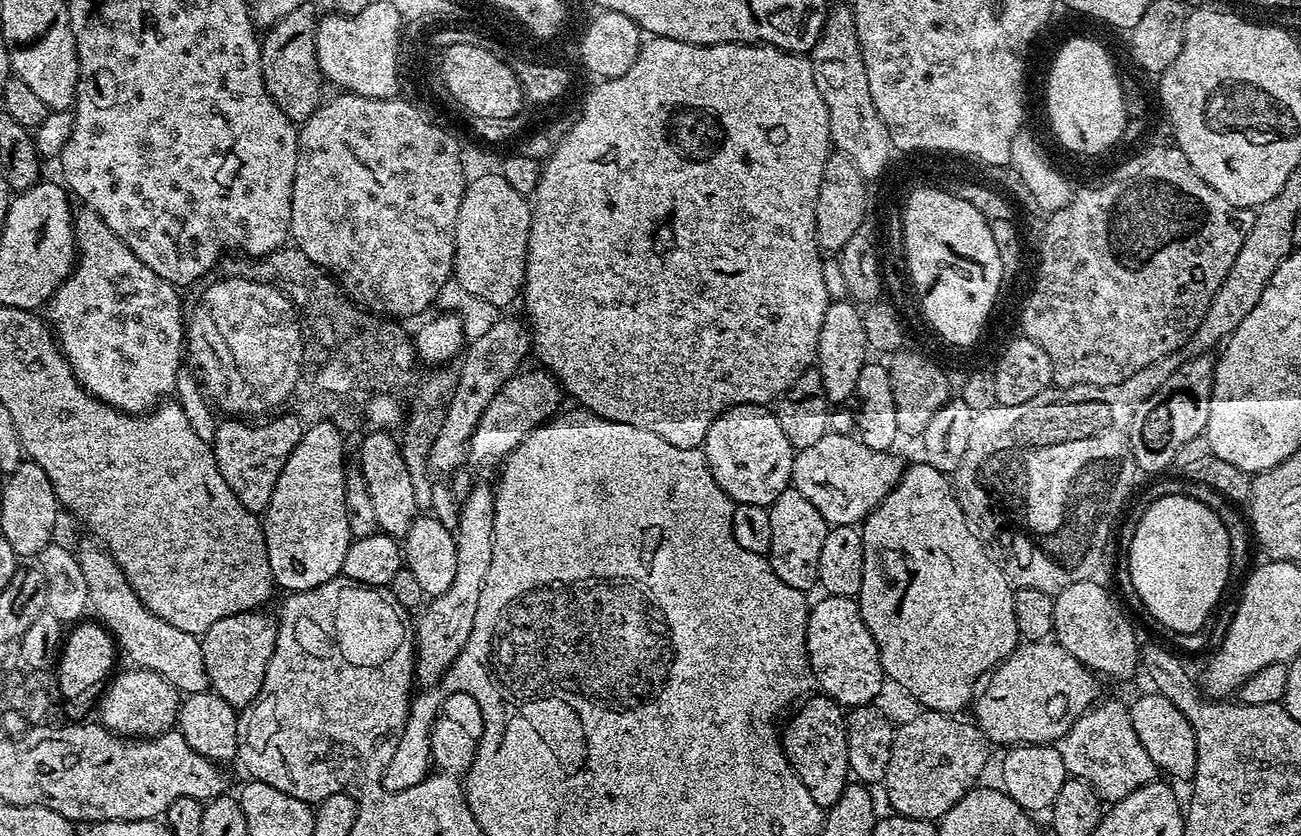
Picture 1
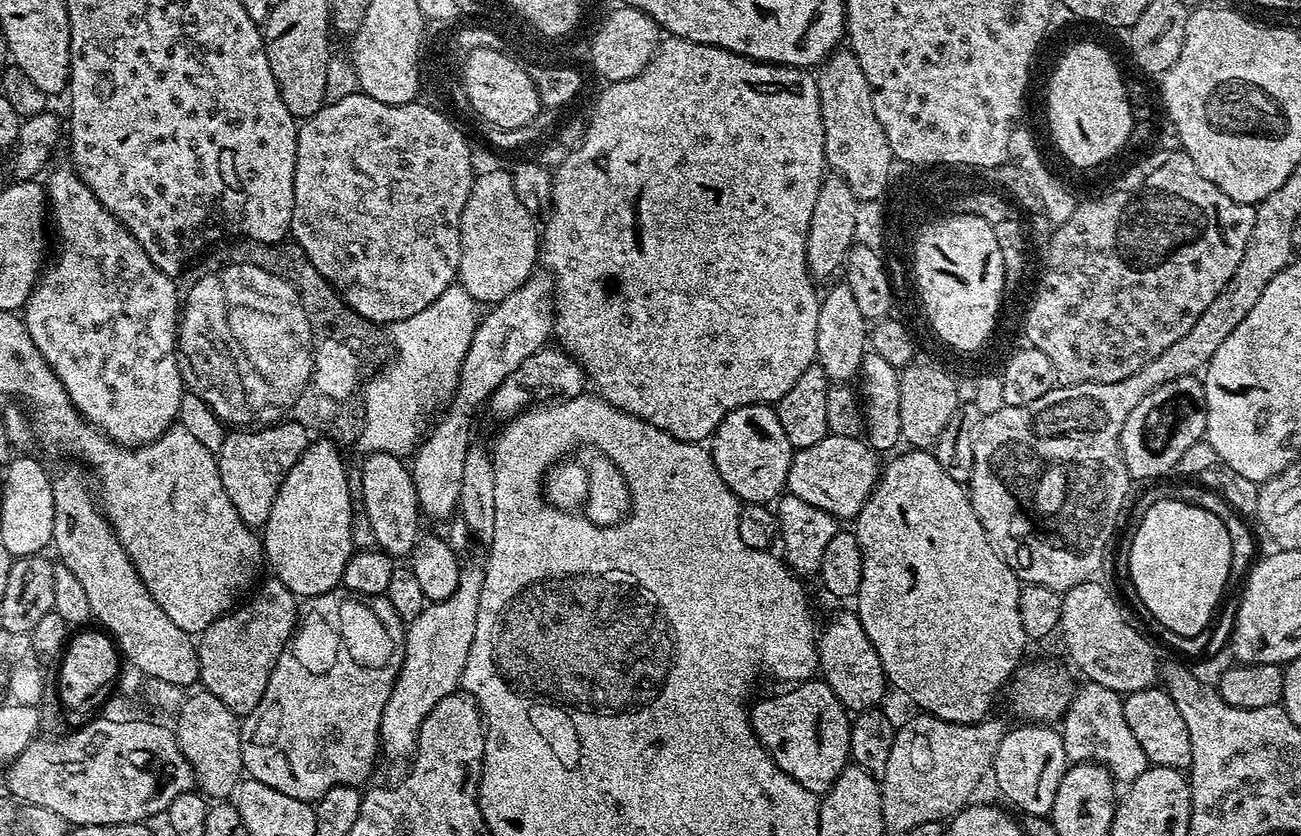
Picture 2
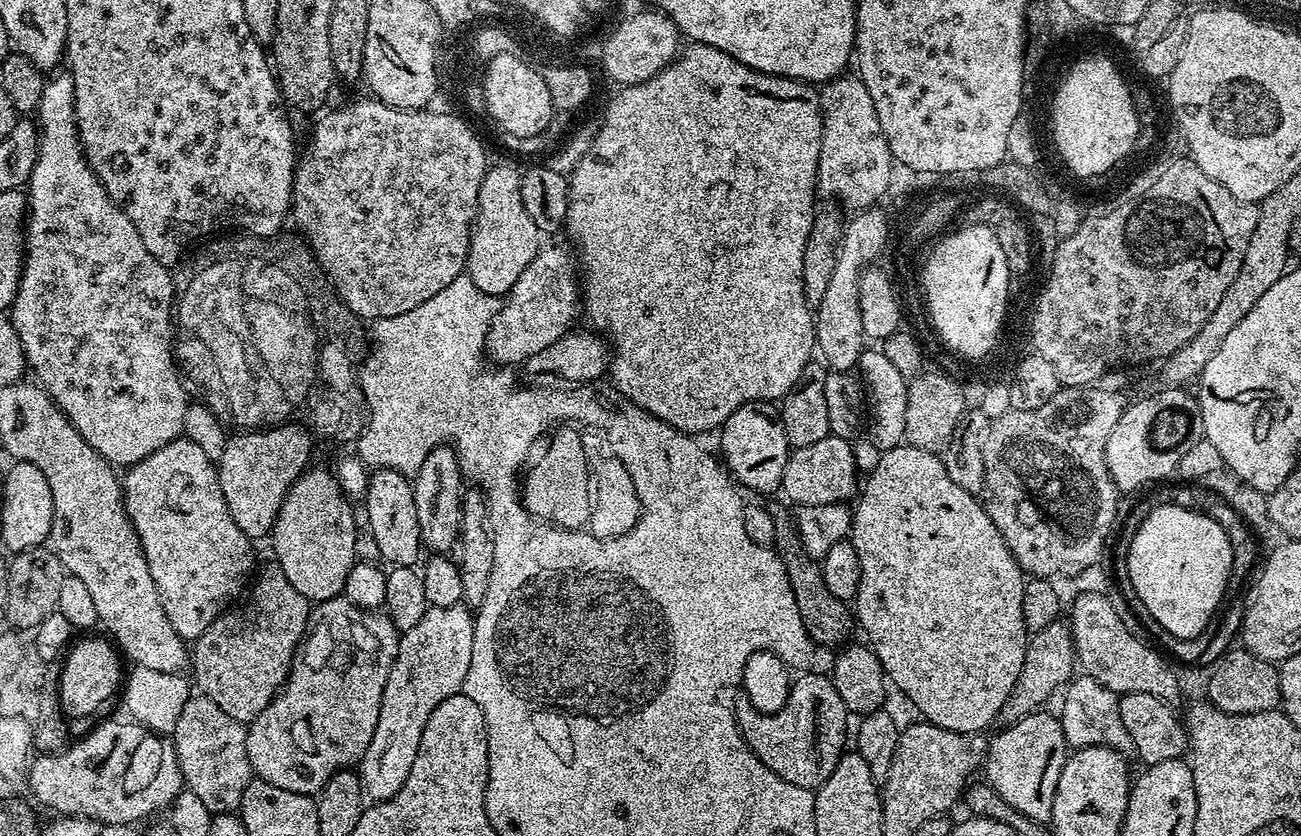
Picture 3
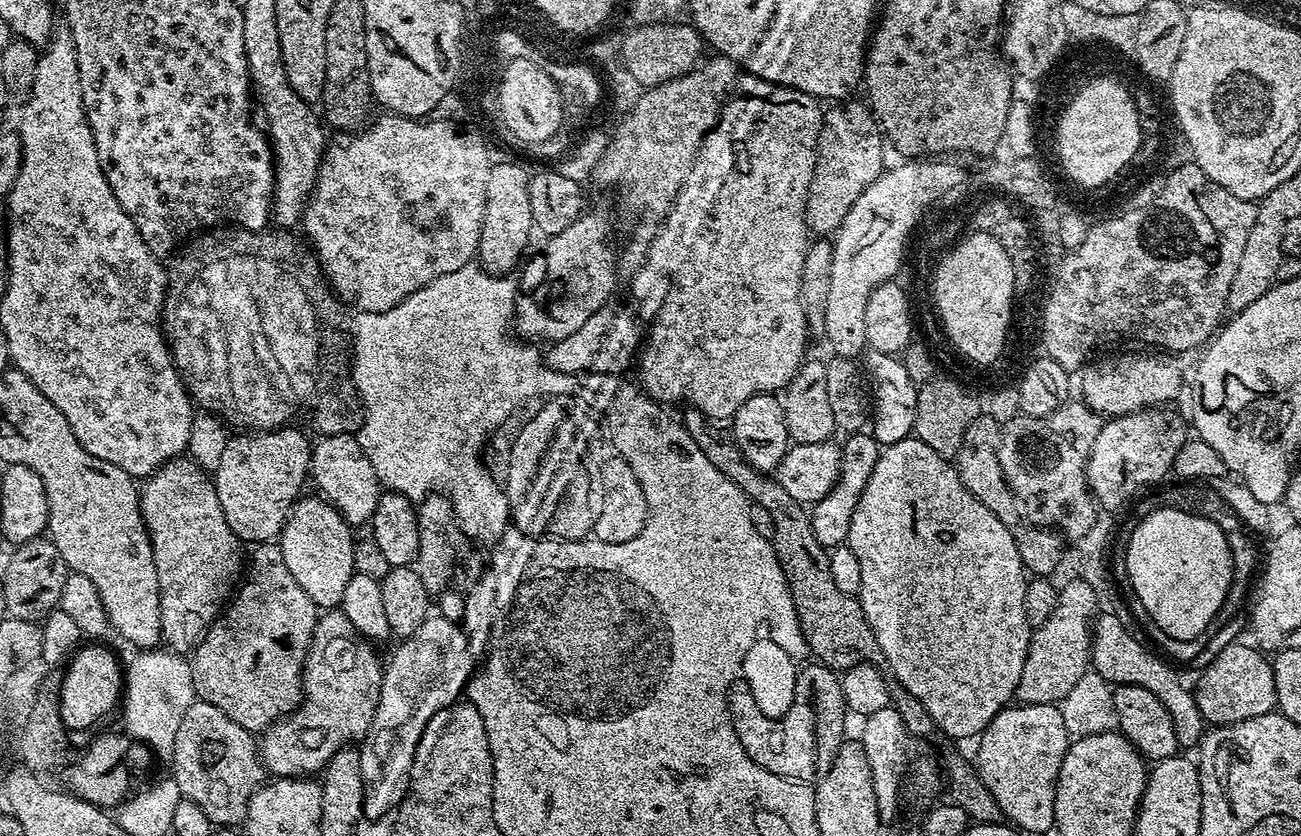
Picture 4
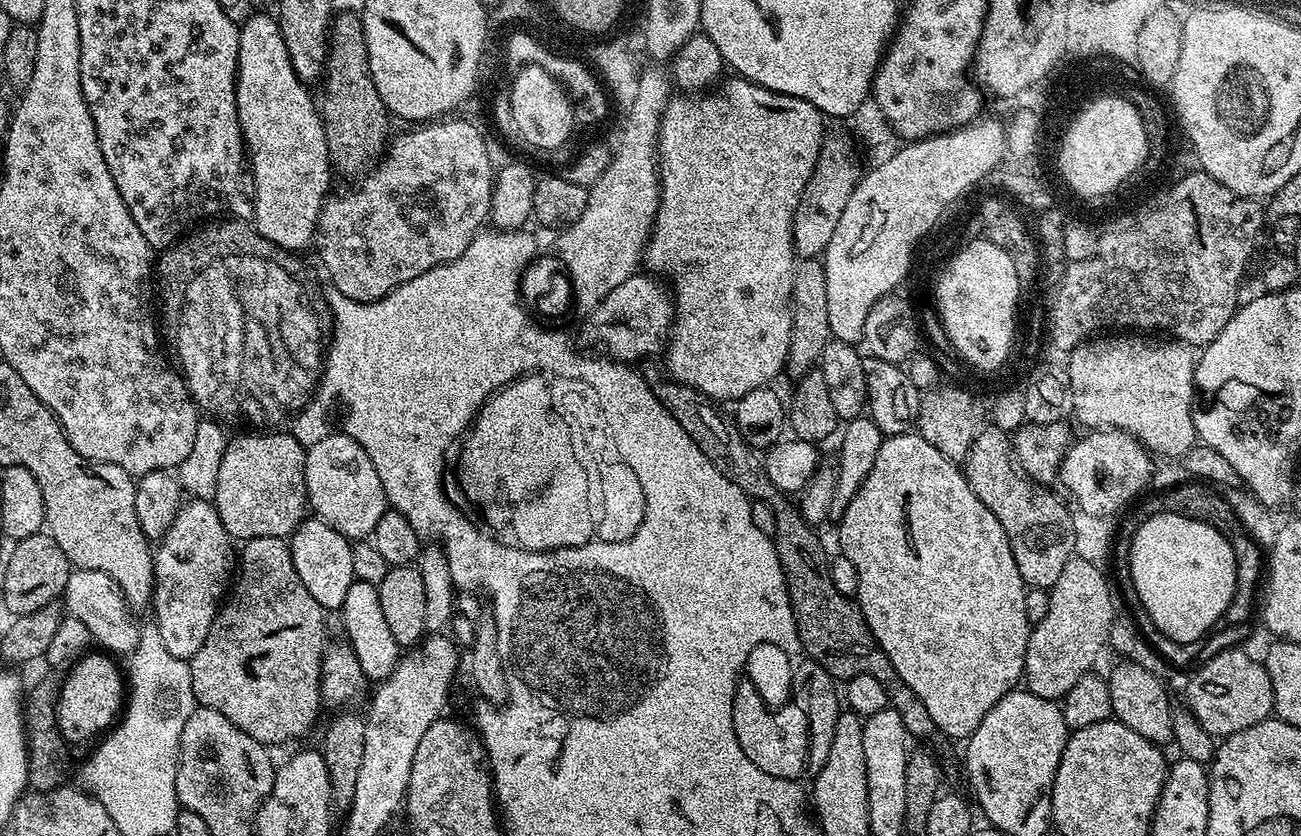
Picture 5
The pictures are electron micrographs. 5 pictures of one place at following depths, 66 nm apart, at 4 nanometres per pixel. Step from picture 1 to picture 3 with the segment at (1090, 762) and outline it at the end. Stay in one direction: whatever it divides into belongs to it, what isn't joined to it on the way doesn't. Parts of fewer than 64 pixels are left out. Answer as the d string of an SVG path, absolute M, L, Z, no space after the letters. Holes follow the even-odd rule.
M1085 674L1077 675L1063 689L1063 694L1064 701L1060 704L1058 719L1062 726L1064 741L1068 743L1069 749L1106 746L1125 754L1132 752L1130 734L1126 734L1126 726L1122 726L1119 695Z

